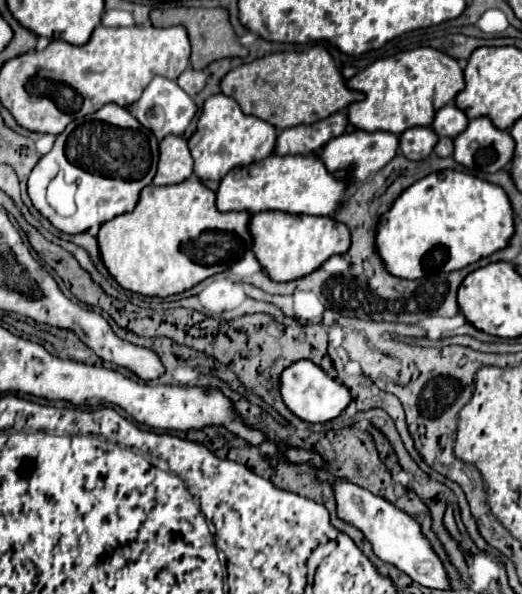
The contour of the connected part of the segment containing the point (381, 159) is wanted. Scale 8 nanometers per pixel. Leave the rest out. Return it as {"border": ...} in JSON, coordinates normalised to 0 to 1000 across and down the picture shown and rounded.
{"border":[[[680,221],[680,224],[661,224],[661,227],[630,237],[615,254],[615,268],[630,288],[676,285],[676,305],[699,305],[715,288],[726,288],[730,281],[738,281],[757,264],[761,247],[764,247],[764,234],[753,224]]]}

